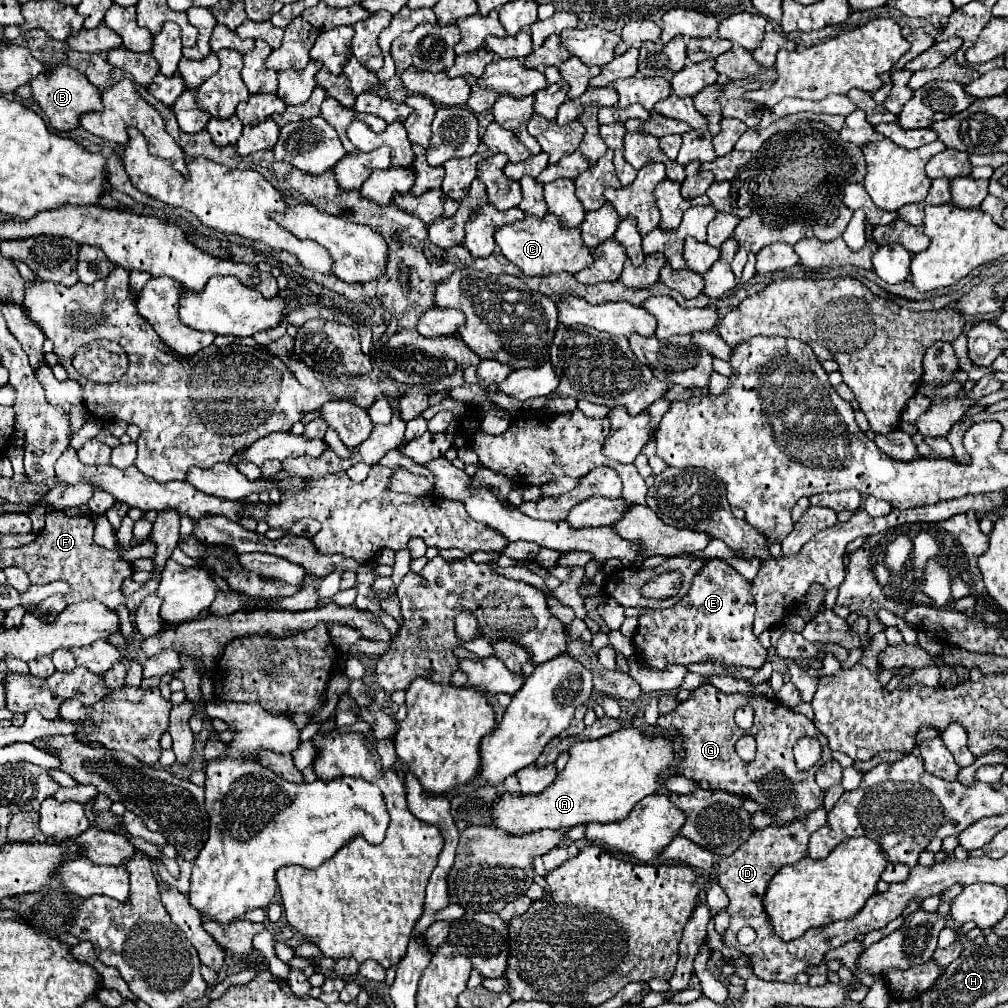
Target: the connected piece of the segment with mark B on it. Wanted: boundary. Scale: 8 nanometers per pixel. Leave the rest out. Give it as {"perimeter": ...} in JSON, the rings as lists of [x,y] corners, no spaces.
{"perimeter":[[[59,65],[49,75],[39,75],[31,81],[31,91],[33,99],[39,103],[43,113],[47,115],[49,123],[57,131],[73,131],[79,127],[79,117],[85,113],[99,113],[103,111],[101,103],[101,91],[87,81],[85,75],[75,71],[69,65]]]}

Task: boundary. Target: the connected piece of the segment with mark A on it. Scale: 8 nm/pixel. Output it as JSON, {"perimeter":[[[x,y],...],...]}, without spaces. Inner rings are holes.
{"perimeter":[[[633,725],[597,741],[577,741],[569,755],[563,773],[541,795],[501,795],[493,805],[493,825],[519,835],[537,829],[571,829],[585,823],[623,821],[643,797],[657,791],[659,775],[675,759],[671,737],[647,735]]]}

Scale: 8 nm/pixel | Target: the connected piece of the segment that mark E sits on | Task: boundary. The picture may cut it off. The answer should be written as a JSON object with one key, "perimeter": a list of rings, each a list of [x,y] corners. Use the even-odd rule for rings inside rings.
{"perimeter":[[[709,559],[699,573],[693,575],[691,587],[683,601],[667,609],[641,609],[639,627],[633,637],[635,651],[641,653],[641,661],[651,669],[665,669],[679,663],[713,661],[735,667],[763,667],[767,651],[753,635],[755,601],[751,583],[741,577],[723,559]],[[681,603],[687,603],[685,607]]]}

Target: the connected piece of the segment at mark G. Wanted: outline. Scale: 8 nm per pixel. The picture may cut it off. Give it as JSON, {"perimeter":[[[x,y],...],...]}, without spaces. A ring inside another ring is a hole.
{"perimeter":[[[701,685],[699,689],[691,691],[687,701],[679,703],[677,709],[673,709],[669,715],[659,715],[657,719],[657,731],[655,733],[671,733],[671,729],[679,729],[683,735],[683,749],[685,759],[679,763],[679,773],[695,779],[697,783],[709,783],[709,789],[725,789],[731,793],[737,793],[741,797],[753,799],[759,805],[765,807],[765,815],[771,815],[773,825],[793,823],[795,819],[805,819],[811,811],[819,809],[823,805],[825,793],[815,783],[817,765],[809,771],[801,771],[795,765],[793,757],[793,745],[801,737],[817,737],[821,743],[821,761],[831,761],[831,749],[825,735],[819,735],[813,721],[805,715],[793,713],[789,707],[785,707],[779,701],[771,701],[765,697],[753,697],[733,693],[725,695],[713,685]],[[751,703],[755,709],[755,723],[751,729],[737,727],[733,715],[737,707]],[[743,735],[753,735],[757,739],[757,755],[753,761],[745,763],[735,753],[735,743]]]}

